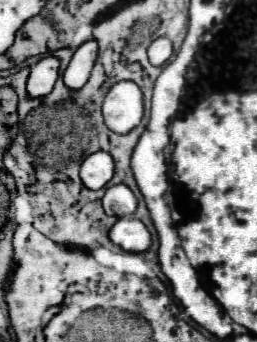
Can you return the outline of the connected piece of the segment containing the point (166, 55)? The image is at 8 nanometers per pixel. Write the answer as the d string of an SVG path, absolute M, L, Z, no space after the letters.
M160 37L156 41L152 41L152 45L148 47L148 61L156 67L164 65L172 55L172 43L166 37Z

